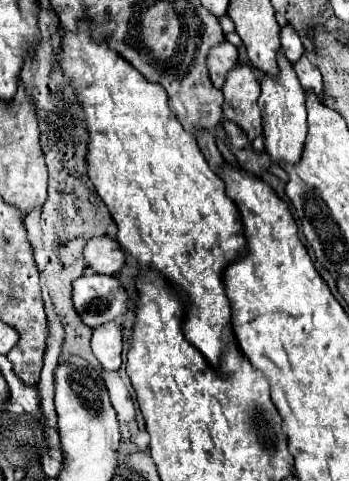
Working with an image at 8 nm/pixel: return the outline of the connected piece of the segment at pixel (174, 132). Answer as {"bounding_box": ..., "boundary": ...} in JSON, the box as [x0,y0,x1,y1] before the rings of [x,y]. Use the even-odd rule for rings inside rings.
{"bounding_box":[57,23,245,365],"boundary":[[[81,23],[77,35],[61,27],[61,53],[57,65],[63,77],[71,81],[77,103],[81,103],[85,111],[85,125],[89,131],[87,173],[117,223],[117,241],[139,261],[141,267],[161,271],[169,283],[189,295],[191,307],[185,317],[185,337],[211,365],[217,365],[229,339],[235,341],[229,323],[231,307],[221,281],[225,263],[229,265],[229,261],[245,251],[241,217],[235,203],[225,195],[223,181],[211,171],[195,137],[181,127],[169,109],[165,89],[157,87],[157,83],[149,83],[135,67],[125,63],[117,51],[109,51],[105,43],[93,43],[93,39],[89,39],[89,23]]]}

